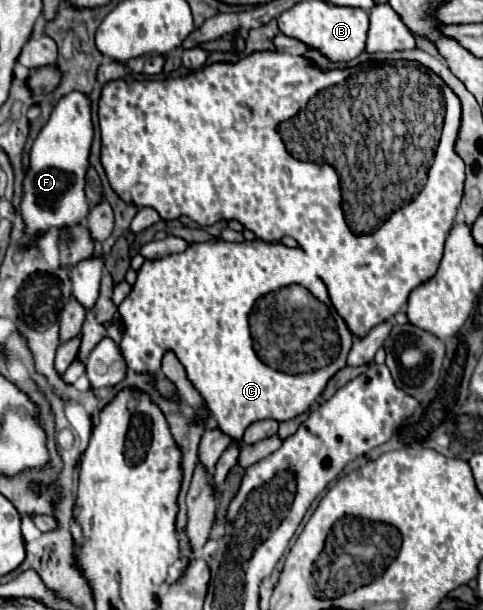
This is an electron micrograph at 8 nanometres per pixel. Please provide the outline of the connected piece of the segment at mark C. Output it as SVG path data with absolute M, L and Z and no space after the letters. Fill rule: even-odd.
M254 52L254 54L250 54L250 56L246 56L246 58L242 58L238 64L226 64L226 62L218 62L218 64L212 64L212 66L206 66L206 68L202 68L202 70L198 70L198 72L190 72L188 76L184 76L184 78L164 78L164 80L132 80L130 84L126 82L126 80L112 80L112 82L108 82L108 84L104 84L104 88L102 88L102 94L100 94L100 100L98 100L98 124L100 124L100 134L102 134L102 156L100 156L100 160L102 160L102 166L104 166L104 172L106 172L106 176L108 176L108 182L110 182L110 186L112 186L112 190L124 200L124 202L128 202L128 204L134 204L134 206L138 206L138 208L144 208L144 206L152 206L158 214L160 214L160 218L162 220L178 220L180 216L188 216L190 220L194 220L194 222L198 222L200 226L210 226L210 224L214 224L214 222L218 222L218 220L238 220L244 228L248 228L248 230L252 230L258 238L262 238L262 240L282 240L284 236L292 236L296 242L298 242L298 246L306 252L302 252L300 248L288 248L288 246L284 246L284 244L272 244L272 242L262 242L262 240L256 240L256 242L226 242L226 240L222 240L222 238L214 238L214 240L208 240L208 242L200 242L200 244L190 244L184 252L180 252L180 254L170 254L170 256L166 256L166 258L160 258L160 260L146 260L144 262L144 266L140 268L140 272L138 272L138 280L136 280L136 284L132 286L132 292L126 296L126 300L120 304L120 308L118 308L118 312L120 312L120 318L122 318L122 326L124 326L124 332L122 332L122 342L120 342L120 352L122 352L122 356L124 356L124 360L126 360L126 364L128 364L128 368L132 368L134 372L142 372L142 374L158 374L160 372L160 364L162 364L162 358L164 358L164 354L166 352L174 352L176 354L176 358L180 360L180 364L184 366L184 370L186 370L186 378L192 382L192 386L200 392L200 396L202 396L202 406L206 408L206 412L208 412L208 418L204 420L204 428L208 428L208 420L212 418L212 420L216 420L216 424L218 424L218 430L222 432L222 434L226 434L236 446L240 446L242 444L242 434L244 434L244 430L252 424L252 422L258 422L258 420L266 420L266 418L272 418L272 420L276 420L276 422L286 422L286 420L292 420L292 418L296 418L296 416L300 416L300 414L304 414L308 408L310 408L310 404L322 394L322 390L324 390L324 386L328 384L328 380L340 370L340 368L344 368L346 366L346 356L348 356L348 352L350 352L350 346L352 346L352 336L356 336L356 338L364 338L374 326L378 326L378 324L382 324L382 322L386 322L388 318L392 318L398 310L400 310L400 306L402 304L406 304L406 300L408 300L408 296L410 296L410 292L416 288L416 286L420 286L420 284L424 284L424 282L428 282L434 274L436 274L436 268L438 268L438 262L440 262L440 258L442 258L442 250L444 250L444 242L446 242L446 236L448 236L448 232L450 232L450 228L452 228L452 220L454 220L454 214L456 214L456 210L458 210L458 204L460 204L460 198L462 198L462 188L464 188L464 162L460 162L460 158L456 158L456 152L452 150L452 146L454 146L454 142L456 142L456 130L460 128L460 100L456 98L456 94L452 94L452 90L448 90L448 86L444 86L444 82L438 78L438 76L434 76L434 74L430 74L428 70L424 70L420 64L416 64L412 62L406 62L406 60L392 60L392 62L364 62L364 64L360 64L360 66L356 66L354 70L352 68L346 68L346 70L330 70L330 72L322 72L322 70L318 70L318 68L314 68L312 66L312 62L308 62L304 56L292 56L292 54L280 54L280 52ZM332 84L336 84L336 86L340 86L340 94L344 94L344 106L356 106L356 114L360 114L360 118L352 118L352 122L348 122L348 126L376 126L376 134L380 134L380 130L400 130L400 114L416 114L416 128L412 128L412 130L424 130L424 126L428 124L428 126L434 126L436 122L438 122L438 126L434 128L434 130L442 130L440 132L440 142L438 142L438 146L436 146L436 154L434 154L434 160L432 160L432 166L430 166L430 170L428 170L428 182L426 182L426 186L424 186L424 190L408 204L408 206L404 206L404 210L396 210L396 214L392 214L390 218L388 218L388 222L384 222L384 226L380 226L380 230L376 230L376 234L368 234L368 236L364 236L364 238L356 238L350 230L348 230L348 224L344 222L343 210L341 207L342 201L342 193L340 189L340 183L338 175L332 166L325 163L315 163L309 161L300 161L294 160L286 150L284 150L284 144L282 144L282 138L280 138L280 134L276 132L276 124L280 124L280 118L292 118L292 114L298 114L306 104L308 104L308 98L312 98L314 94L320 94L320 90L324 90L324 88L328 88L328 86L332 86Z

